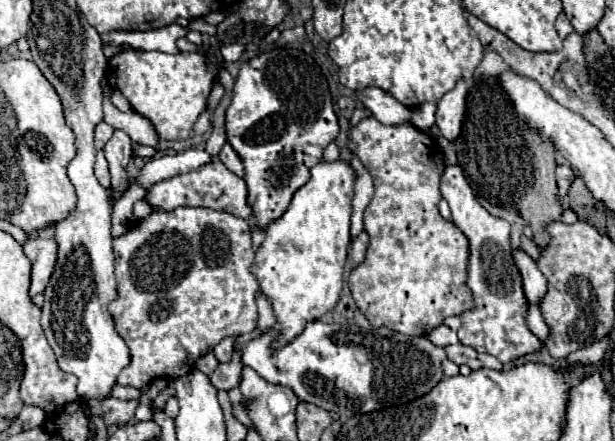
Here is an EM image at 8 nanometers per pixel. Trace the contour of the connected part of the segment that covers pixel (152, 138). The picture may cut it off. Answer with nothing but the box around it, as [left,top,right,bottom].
[104,81,160,147]

